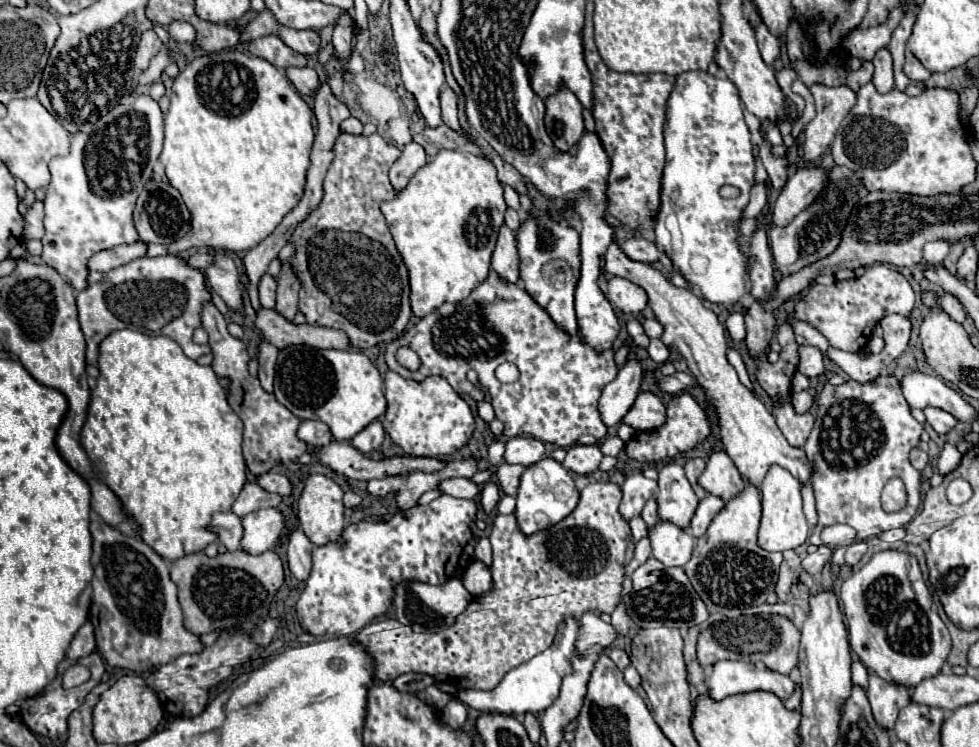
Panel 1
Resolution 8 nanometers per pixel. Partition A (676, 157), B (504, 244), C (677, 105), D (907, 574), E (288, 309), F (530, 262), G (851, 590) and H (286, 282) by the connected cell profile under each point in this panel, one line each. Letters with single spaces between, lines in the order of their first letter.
A C
B
D G
E H
F

